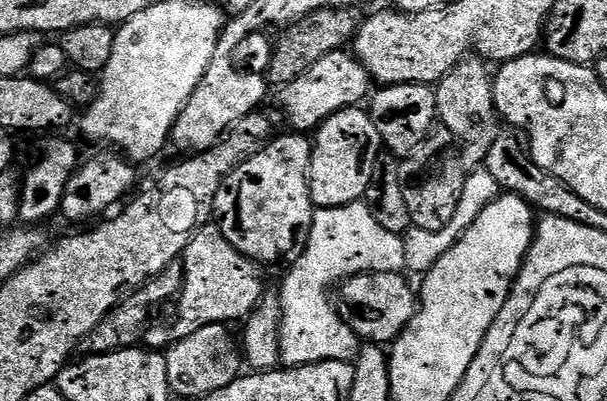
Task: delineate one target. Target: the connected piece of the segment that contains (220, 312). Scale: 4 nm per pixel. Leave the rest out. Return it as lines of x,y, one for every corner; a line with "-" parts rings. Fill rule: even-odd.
216,225
195,231
186,250
180,256
182,289
177,296
178,320
170,331
170,339
177,341
196,333
204,325
233,324
233,319
245,320
258,306
264,294
259,264
244,257
220,233

